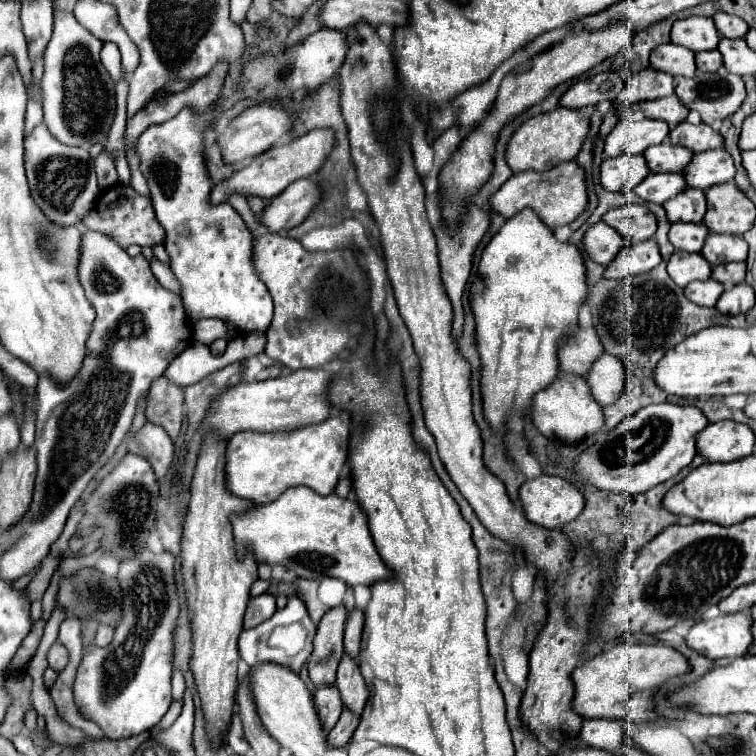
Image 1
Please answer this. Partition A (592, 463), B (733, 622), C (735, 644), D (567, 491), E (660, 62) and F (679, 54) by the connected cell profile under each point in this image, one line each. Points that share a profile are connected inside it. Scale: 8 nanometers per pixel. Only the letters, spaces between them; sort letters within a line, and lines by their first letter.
A
B C
D
E F

